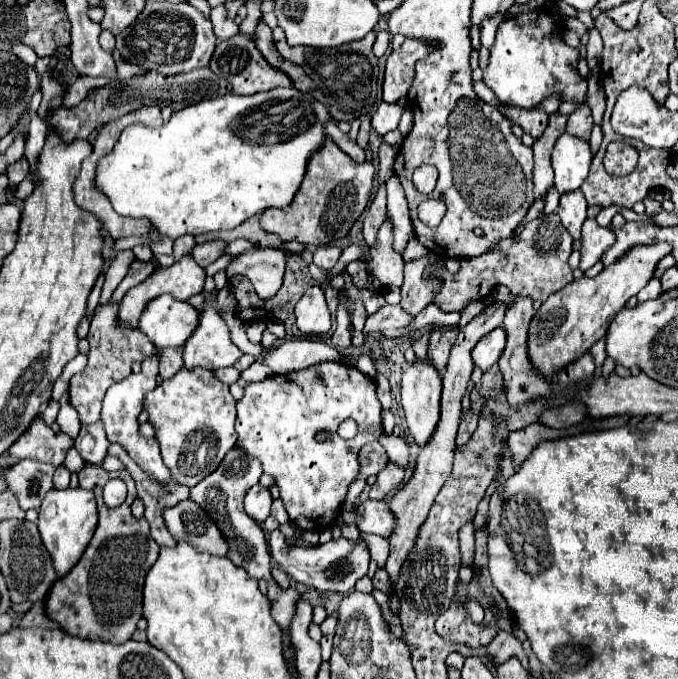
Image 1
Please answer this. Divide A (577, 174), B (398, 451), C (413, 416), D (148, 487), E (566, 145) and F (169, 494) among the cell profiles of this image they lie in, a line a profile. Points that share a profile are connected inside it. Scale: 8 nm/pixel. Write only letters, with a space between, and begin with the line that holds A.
A E
B
C
D F

